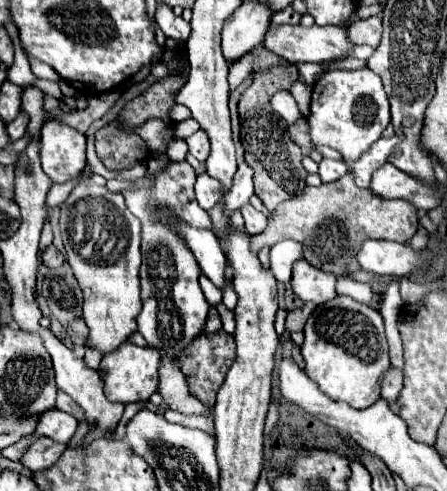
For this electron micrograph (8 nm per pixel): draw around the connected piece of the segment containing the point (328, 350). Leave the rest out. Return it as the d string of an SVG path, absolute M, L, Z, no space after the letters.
M337 296L313 310L303 332L305 342L301 354L305 372L329 398L353 408L369 408L381 398L381 382L391 364L379 310L359 304L349 296Z

